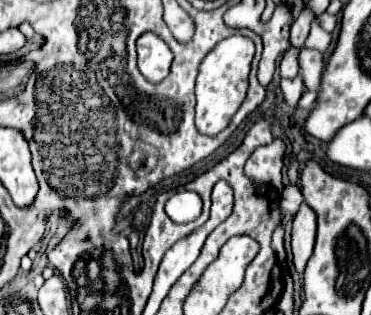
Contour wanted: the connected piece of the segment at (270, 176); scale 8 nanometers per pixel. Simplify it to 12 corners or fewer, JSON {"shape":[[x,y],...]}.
{"shape":[[283,138],[257,148],[245,174],[257,184],[284,189]]}

